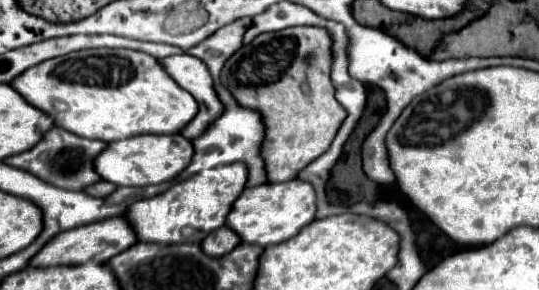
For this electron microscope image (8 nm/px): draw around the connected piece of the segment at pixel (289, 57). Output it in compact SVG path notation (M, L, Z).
M294 26L260 34L226 62L222 84L244 108L258 110L268 128L262 144L268 182L294 180L302 168L330 148L342 126L346 110L334 96L330 68L332 36L318 26Z

